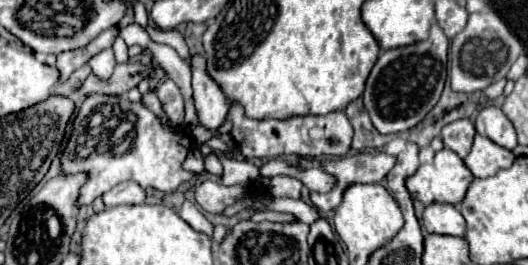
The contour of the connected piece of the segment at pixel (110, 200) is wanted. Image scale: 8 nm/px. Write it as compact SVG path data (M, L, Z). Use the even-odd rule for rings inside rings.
M120 182L118 186L102 194L102 202L106 208L120 206L120 204L142 204L144 198L146 194L136 182Z

